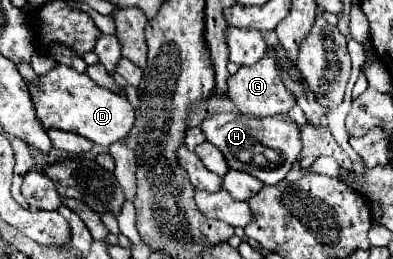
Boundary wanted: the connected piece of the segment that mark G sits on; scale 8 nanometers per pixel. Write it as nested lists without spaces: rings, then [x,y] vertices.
[[[266,54],[252,66],[240,66],[240,70],[228,78],[228,96],[244,116],[254,116],[254,118],[286,114],[294,106],[294,98],[290,96],[290,92],[286,92],[286,86],[278,76],[274,58]]]

